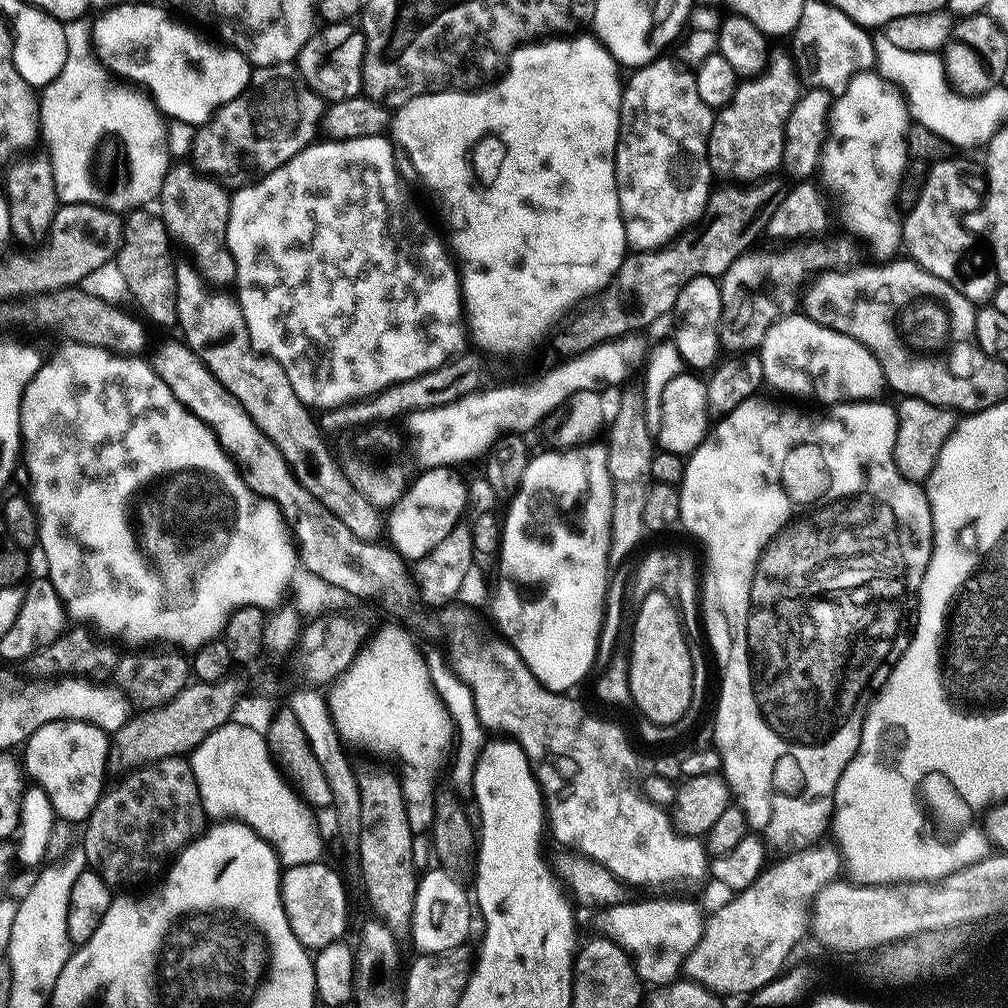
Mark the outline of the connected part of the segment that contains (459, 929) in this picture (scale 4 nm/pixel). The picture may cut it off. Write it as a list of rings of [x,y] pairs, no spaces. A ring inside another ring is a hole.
[[[443,870],[428,872],[419,877],[416,886],[416,901],[412,911],[410,933],[419,951],[424,954],[447,954],[459,949],[472,928],[472,908],[470,896],[464,893],[465,885],[455,876]],[[468,900],[469,904],[468,905]]]

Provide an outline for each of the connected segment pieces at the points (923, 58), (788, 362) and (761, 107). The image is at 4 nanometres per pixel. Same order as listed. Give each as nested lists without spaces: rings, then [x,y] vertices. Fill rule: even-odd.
[[[896,52],[893,59],[888,64],[887,77],[897,82],[907,93],[910,103],[910,112],[925,124],[929,133],[940,134],[948,138],[957,149],[976,148],[987,145],[992,136],[986,132],[978,122],[976,122],[976,96],[961,96],[957,94],[952,85],[946,79],[944,71],[944,61],[939,55],[926,52]]]
[[[785,315],[768,327],[763,342],[758,349],[758,355],[764,367],[765,381],[773,384],[780,392],[789,392],[792,396],[813,396],[824,404],[843,405],[845,402],[872,402],[886,386],[885,368],[879,356],[867,345],[860,343],[853,336],[839,332],[837,328],[829,328],[827,324],[819,324],[809,316]]]
[[[787,51],[780,52],[771,57],[769,70],[765,74],[761,74],[755,78],[748,78],[739,85],[739,88],[736,91],[736,94],[732,101],[726,105],[725,108],[719,109],[715,113],[714,119],[712,121],[712,129],[708,135],[708,165],[712,167],[713,177],[722,179],[724,182],[759,182],[765,178],[771,177],[772,172],[775,168],[779,169],[784,162],[784,127],[786,122],[790,118],[790,110],[796,104],[798,97],[802,92],[802,84],[798,79],[797,73],[794,71],[794,65],[792,63],[791,55]]]

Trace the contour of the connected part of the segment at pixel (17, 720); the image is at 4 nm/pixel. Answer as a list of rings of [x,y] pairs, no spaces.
[[[63,678],[59,688],[32,688],[20,700],[4,700],[4,714],[4,746],[10,746],[27,741],[43,724],[55,720],[84,720],[111,734],[130,719],[130,706],[115,686],[83,678]]]

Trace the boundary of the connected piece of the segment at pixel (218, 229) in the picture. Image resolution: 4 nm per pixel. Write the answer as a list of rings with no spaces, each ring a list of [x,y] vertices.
[[[184,162],[177,168],[176,165],[169,167],[158,193],[158,215],[167,226],[169,237],[192,255],[191,263],[201,280],[220,290],[227,289],[224,288],[227,284],[237,283],[236,263],[228,249],[228,219],[232,205],[229,193],[224,192],[227,192],[225,185],[197,172],[191,163]]]

